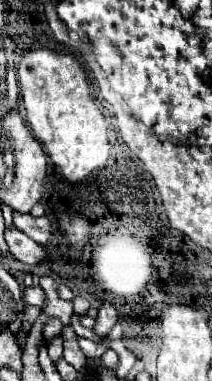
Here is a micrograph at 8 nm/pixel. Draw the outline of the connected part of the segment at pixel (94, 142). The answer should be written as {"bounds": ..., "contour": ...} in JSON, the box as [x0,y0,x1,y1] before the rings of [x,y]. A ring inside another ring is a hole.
{"bounds":[17,49,111,183],"contour":[[[51,49],[27,51],[17,67],[17,77],[27,123],[61,175],[75,183],[95,169],[105,167],[111,155],[107,123],[101,109],[91,99],[87,75],[77,59]]]}

